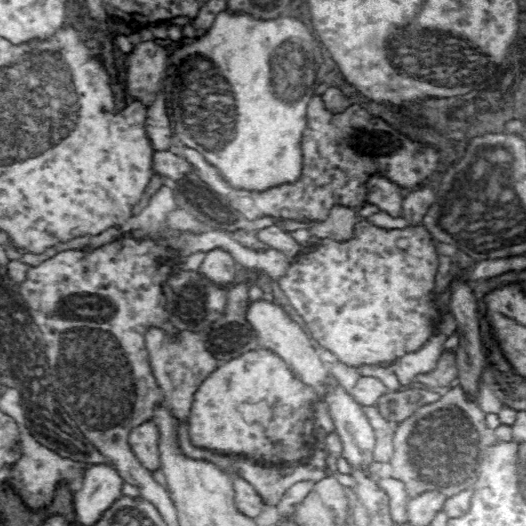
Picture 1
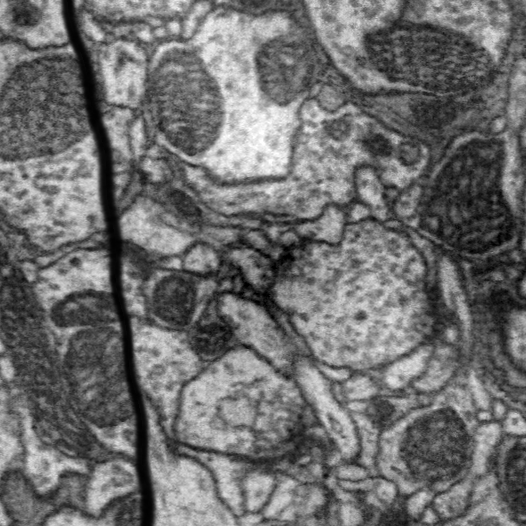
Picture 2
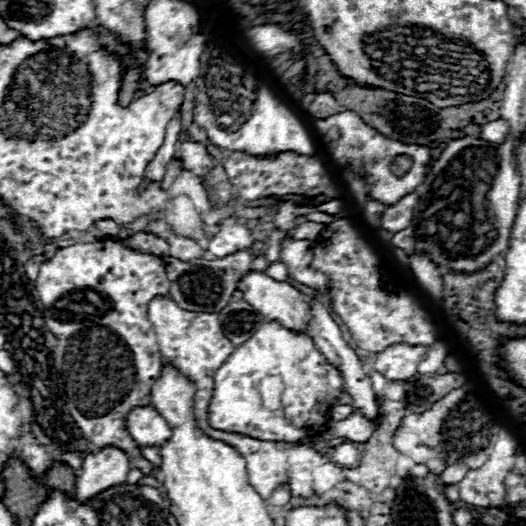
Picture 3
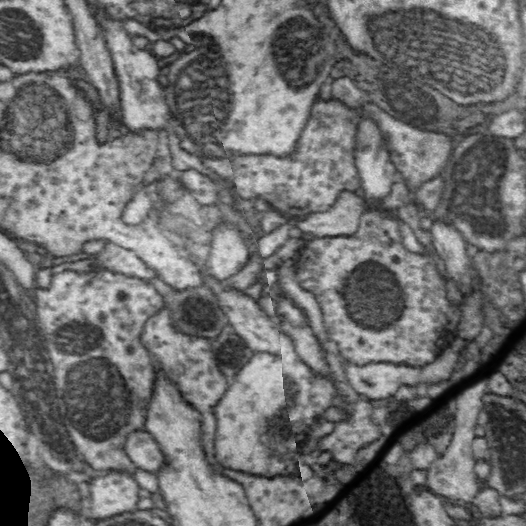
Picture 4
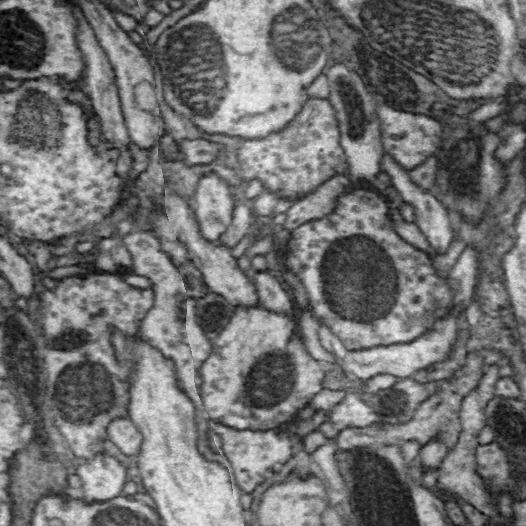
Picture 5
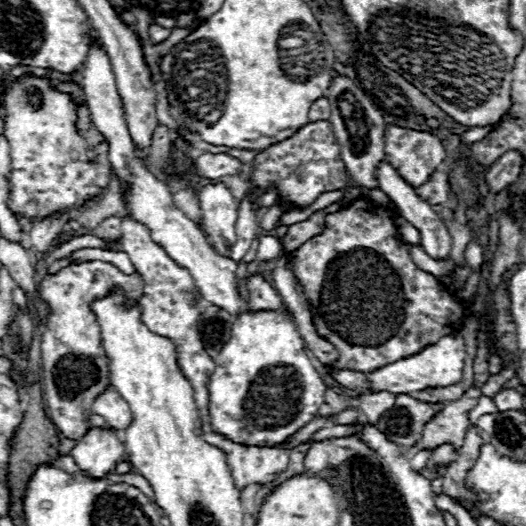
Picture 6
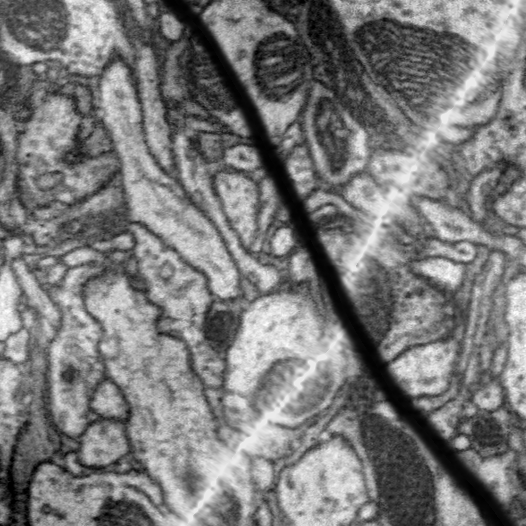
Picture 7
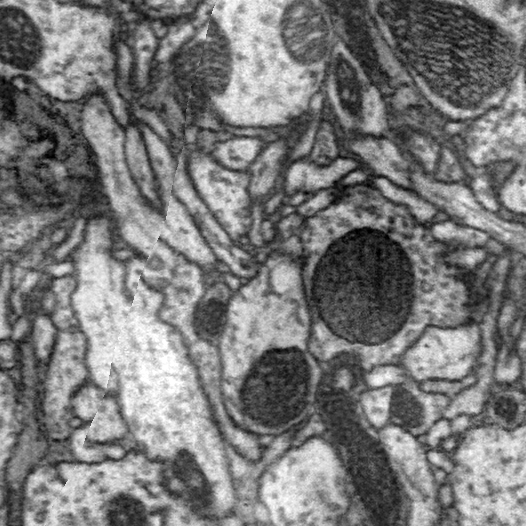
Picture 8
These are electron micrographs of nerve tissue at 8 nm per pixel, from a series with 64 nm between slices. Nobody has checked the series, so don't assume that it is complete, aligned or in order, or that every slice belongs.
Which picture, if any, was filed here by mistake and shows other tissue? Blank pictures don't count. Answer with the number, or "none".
none

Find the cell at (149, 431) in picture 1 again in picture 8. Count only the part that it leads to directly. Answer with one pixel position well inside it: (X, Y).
(88, 403)

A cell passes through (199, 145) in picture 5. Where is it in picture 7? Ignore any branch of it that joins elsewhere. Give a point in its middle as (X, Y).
(245, 158)

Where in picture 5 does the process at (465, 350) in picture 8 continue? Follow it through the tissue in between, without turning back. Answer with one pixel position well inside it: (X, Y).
(402, 360)

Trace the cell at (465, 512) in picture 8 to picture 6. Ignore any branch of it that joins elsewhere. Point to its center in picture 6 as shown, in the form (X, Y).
(508, 491)

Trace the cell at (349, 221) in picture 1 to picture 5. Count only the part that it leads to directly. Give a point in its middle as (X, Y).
(319, 204)

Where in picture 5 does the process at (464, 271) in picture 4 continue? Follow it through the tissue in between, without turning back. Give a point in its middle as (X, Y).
(432, 217)

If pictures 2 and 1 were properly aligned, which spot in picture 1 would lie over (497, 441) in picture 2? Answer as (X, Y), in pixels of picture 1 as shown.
(505, 440)

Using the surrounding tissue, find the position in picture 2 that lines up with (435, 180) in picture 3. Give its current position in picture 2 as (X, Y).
(438, 171)

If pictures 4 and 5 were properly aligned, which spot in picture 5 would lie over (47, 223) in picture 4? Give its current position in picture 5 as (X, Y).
(45, 225)

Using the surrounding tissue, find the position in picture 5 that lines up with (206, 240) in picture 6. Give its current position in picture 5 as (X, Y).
(202, 223)

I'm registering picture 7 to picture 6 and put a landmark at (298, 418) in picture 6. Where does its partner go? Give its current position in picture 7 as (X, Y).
(322, 396)

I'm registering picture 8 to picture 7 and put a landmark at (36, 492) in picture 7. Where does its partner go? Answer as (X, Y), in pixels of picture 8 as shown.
(30, 500)

